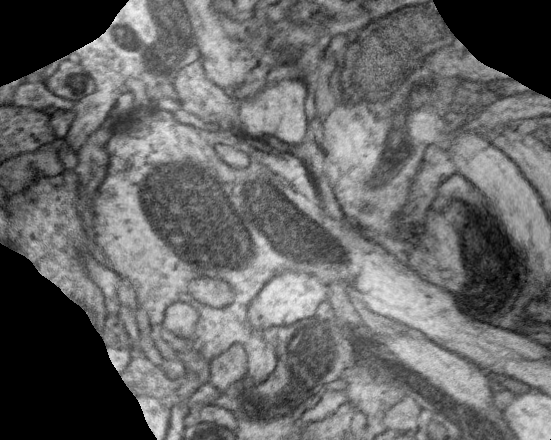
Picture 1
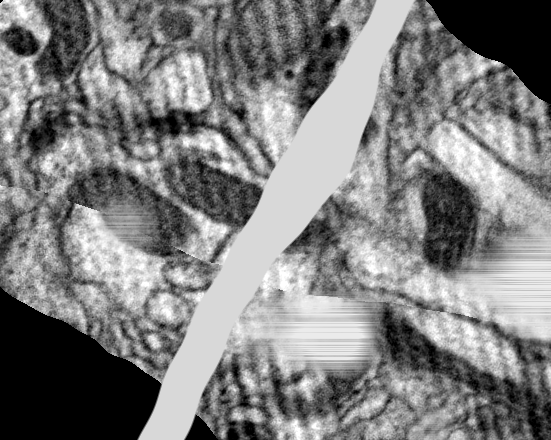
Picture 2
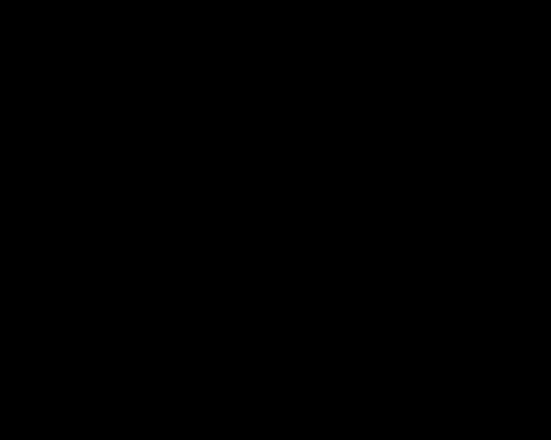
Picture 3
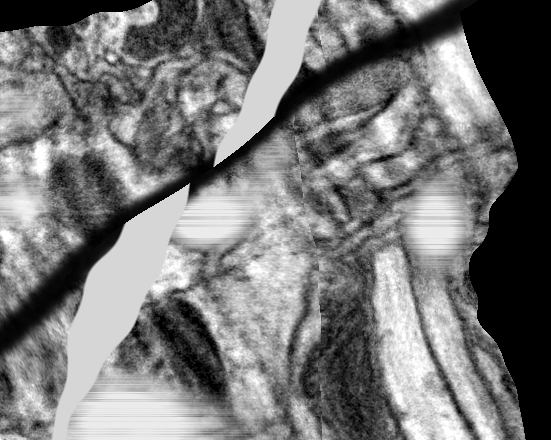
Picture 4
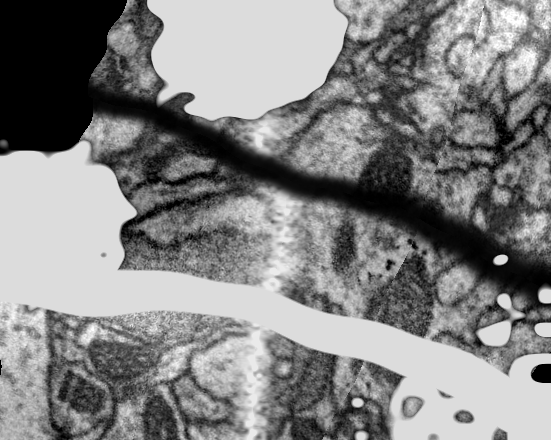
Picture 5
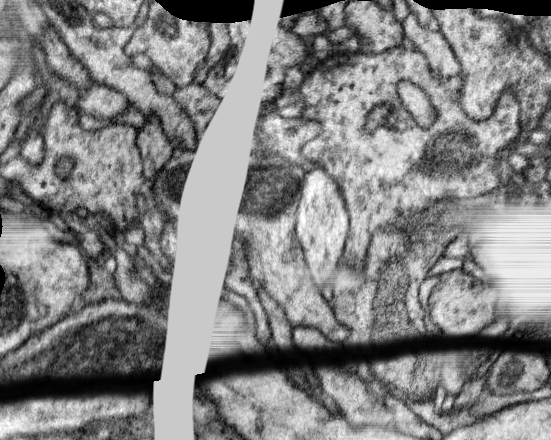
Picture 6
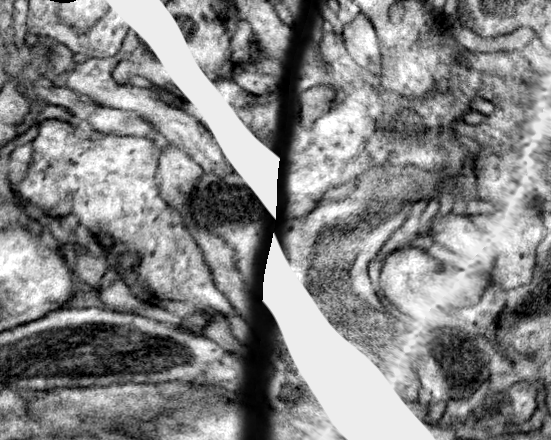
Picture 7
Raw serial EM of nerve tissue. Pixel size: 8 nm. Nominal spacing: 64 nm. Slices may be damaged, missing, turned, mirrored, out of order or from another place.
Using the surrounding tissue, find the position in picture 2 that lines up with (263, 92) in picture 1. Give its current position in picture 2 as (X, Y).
(161, 69)

